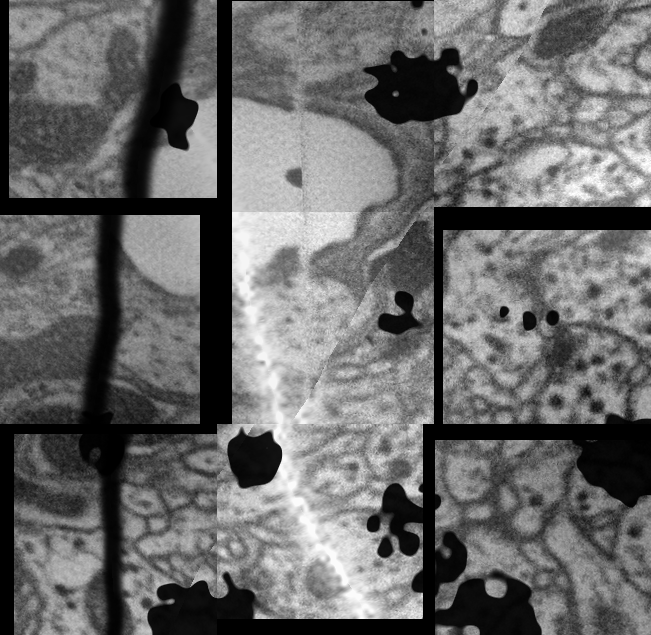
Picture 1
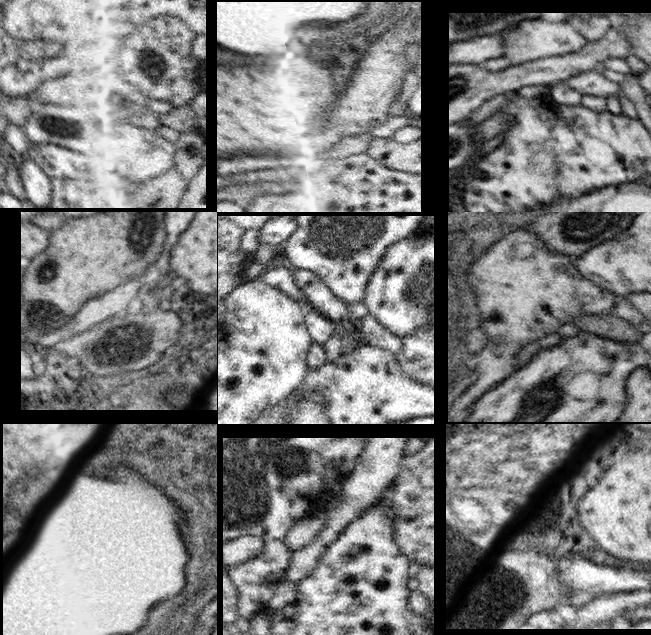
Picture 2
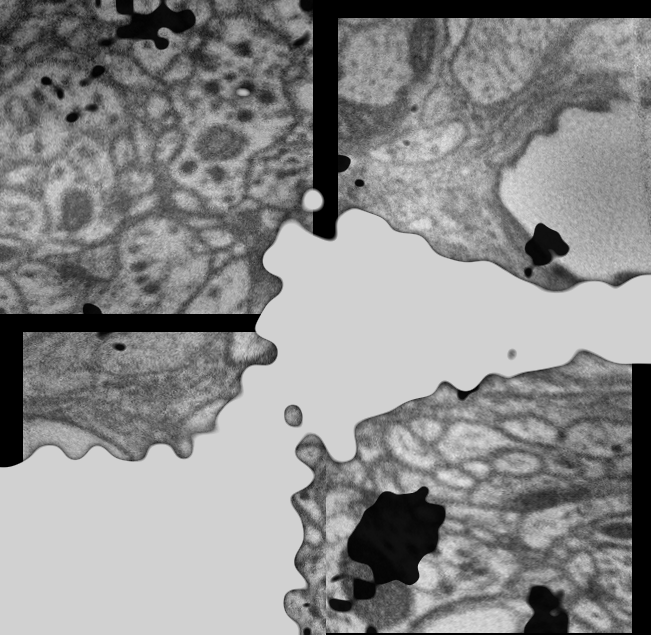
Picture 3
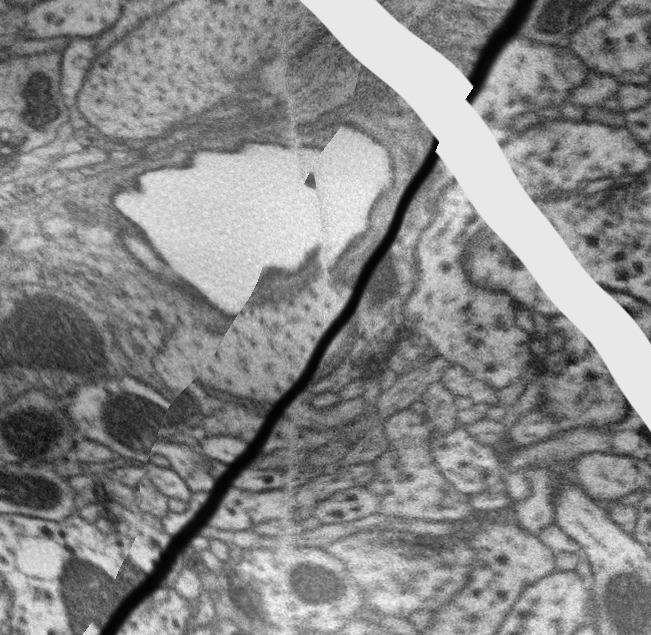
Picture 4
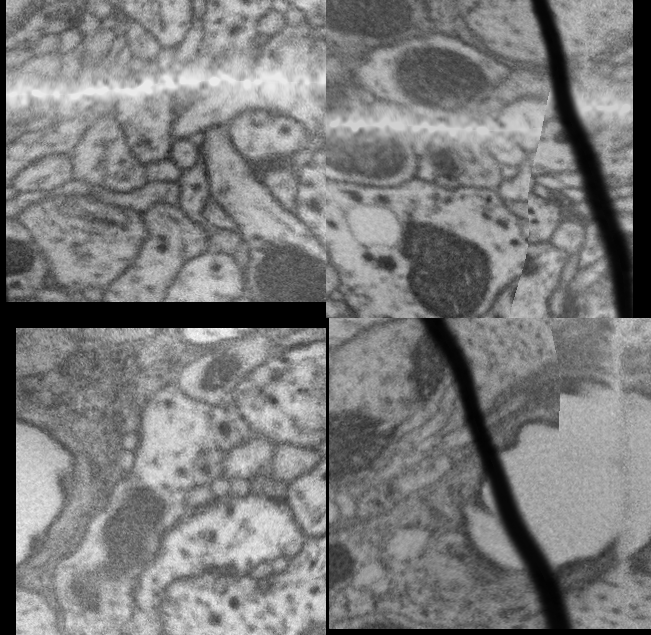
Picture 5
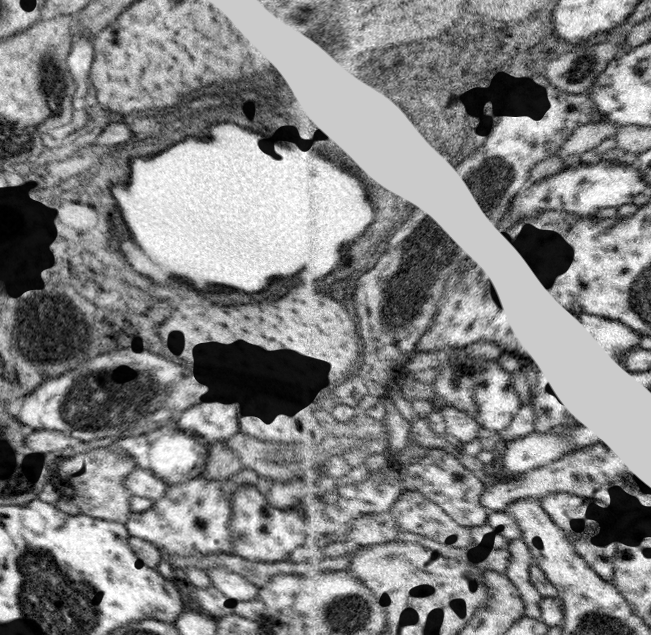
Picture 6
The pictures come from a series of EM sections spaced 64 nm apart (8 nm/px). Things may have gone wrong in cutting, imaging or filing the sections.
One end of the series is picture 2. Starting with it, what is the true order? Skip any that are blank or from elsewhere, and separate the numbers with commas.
2, 3, 1, 4, 5, 6

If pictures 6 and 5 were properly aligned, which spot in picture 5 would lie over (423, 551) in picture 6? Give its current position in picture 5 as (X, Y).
(95, 197)

